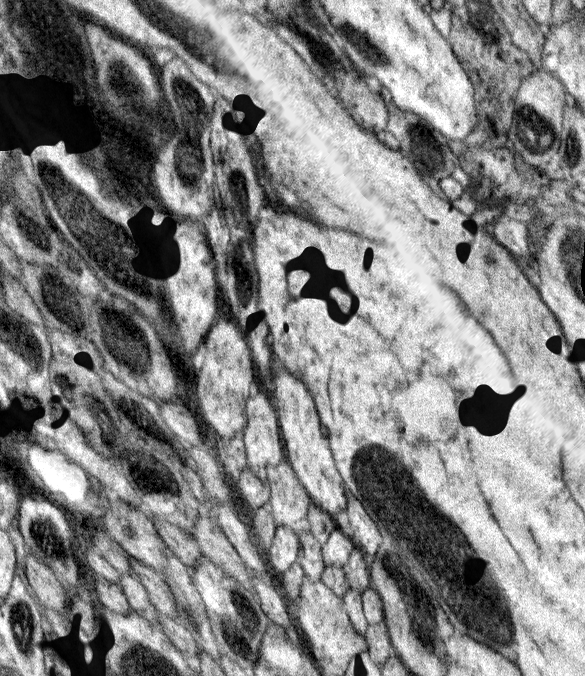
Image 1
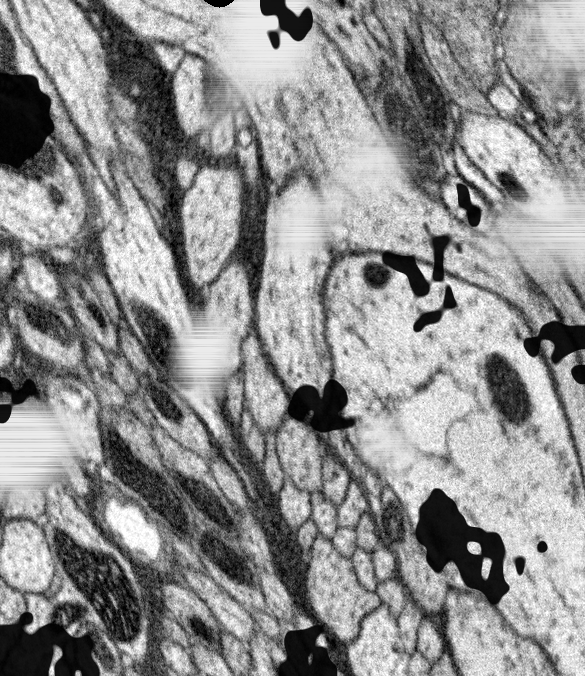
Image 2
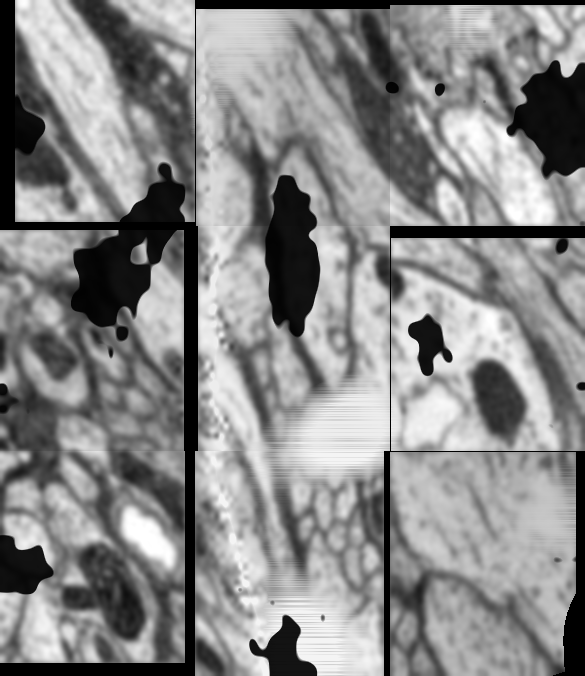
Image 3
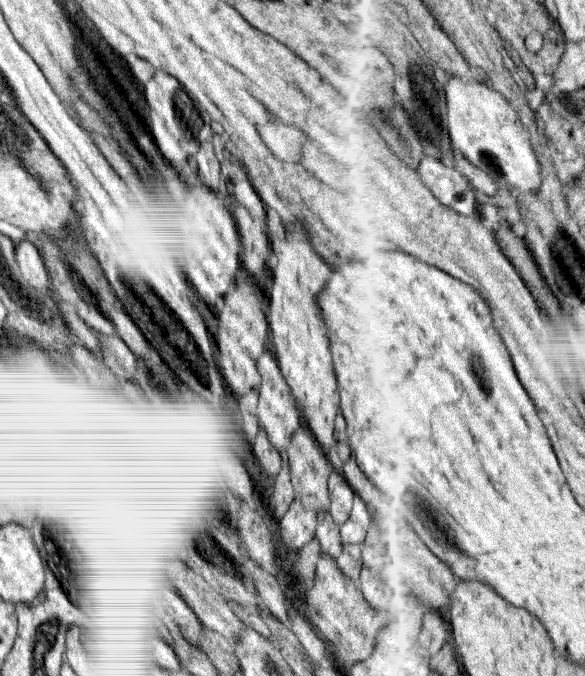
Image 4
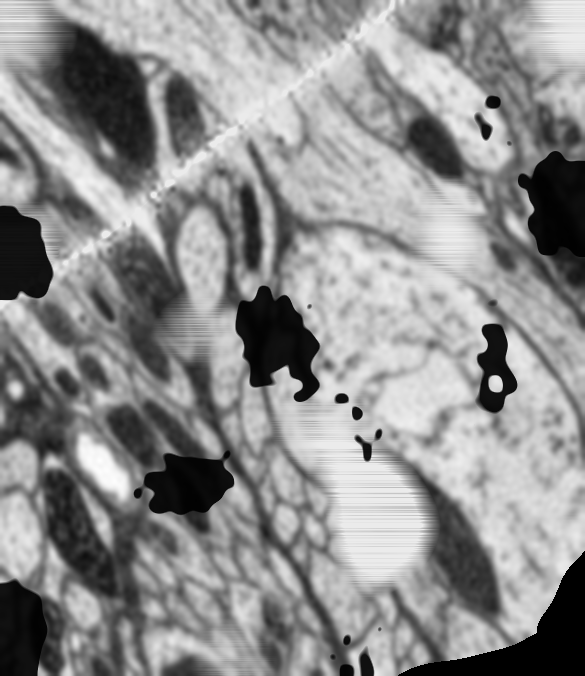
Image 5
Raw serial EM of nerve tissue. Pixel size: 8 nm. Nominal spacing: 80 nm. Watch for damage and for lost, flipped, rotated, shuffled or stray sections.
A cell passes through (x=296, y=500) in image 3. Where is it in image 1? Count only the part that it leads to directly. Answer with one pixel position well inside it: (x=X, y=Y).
(x=284, y=552)

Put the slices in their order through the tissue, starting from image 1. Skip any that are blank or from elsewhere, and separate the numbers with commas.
1, 5, 4, 2, 3

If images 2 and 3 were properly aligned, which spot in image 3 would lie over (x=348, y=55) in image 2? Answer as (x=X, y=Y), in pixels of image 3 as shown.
(x=321, y=59)

